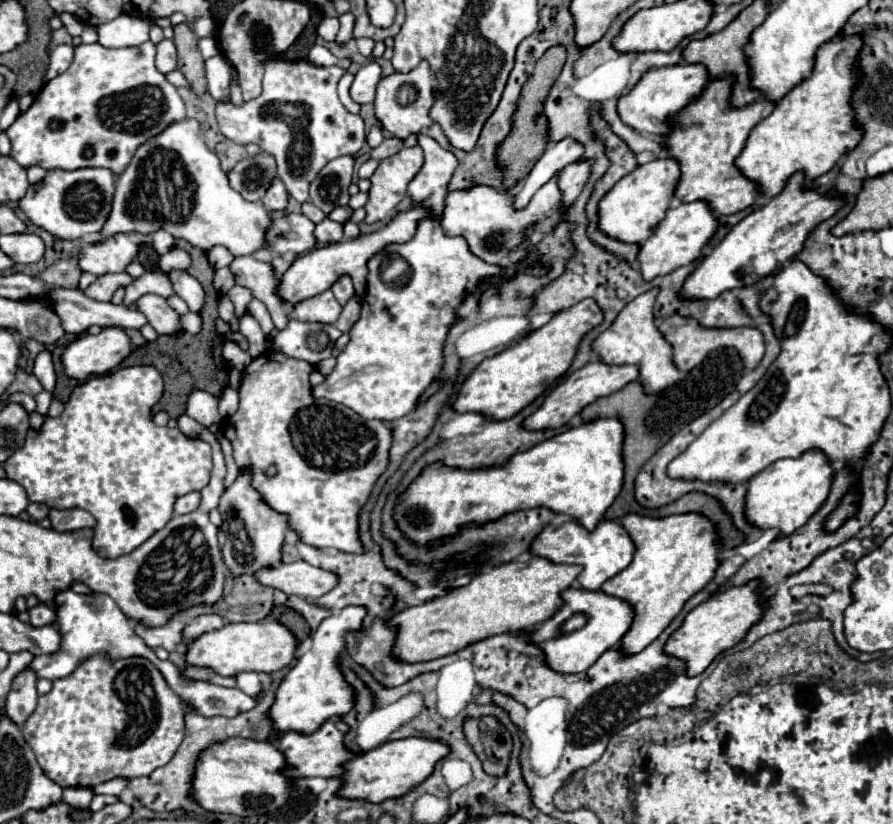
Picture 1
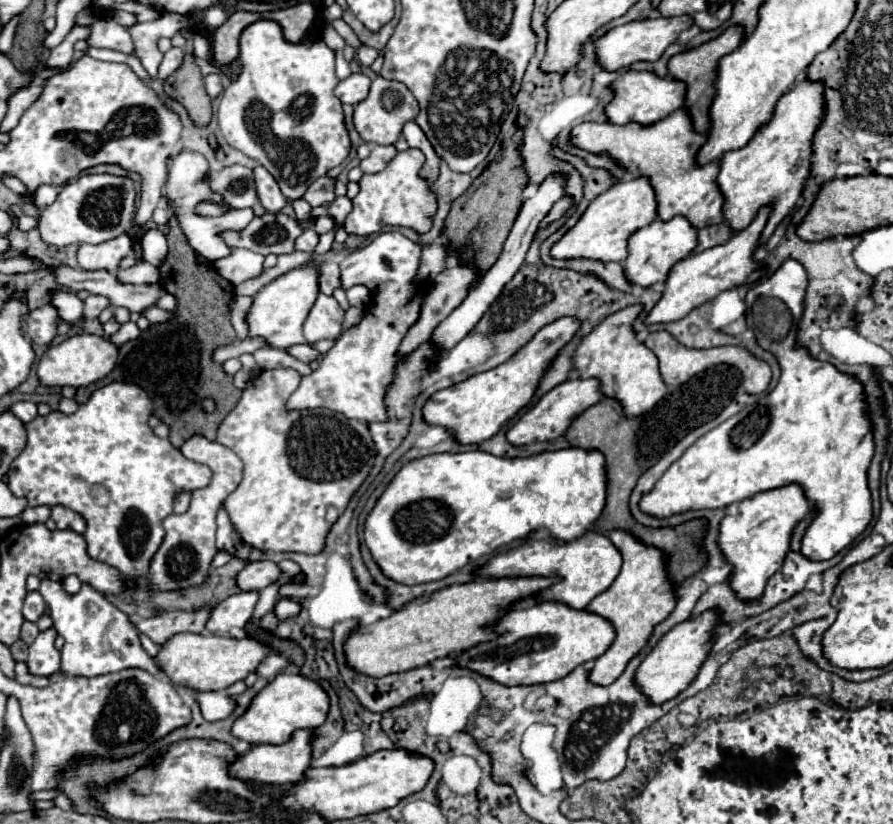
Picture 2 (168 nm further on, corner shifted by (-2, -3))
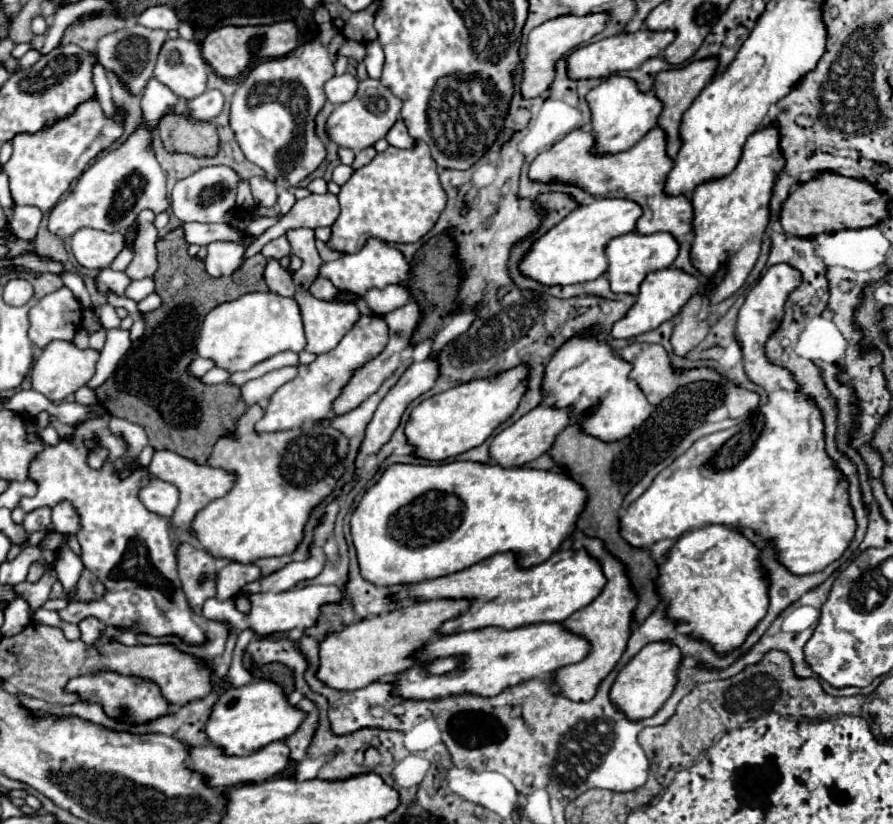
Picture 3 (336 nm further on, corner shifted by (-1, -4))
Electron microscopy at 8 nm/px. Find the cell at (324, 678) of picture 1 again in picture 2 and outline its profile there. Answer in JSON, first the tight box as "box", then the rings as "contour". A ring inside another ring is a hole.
{"box":[233,674,329,744],"contour":[[[277,674],[251,702],[249,710],[235,720],[233,736],[249,744],[283,744],[289,742],[299,728],[319,728],[329,714],[329,694],[319,682],[303,674]]]}

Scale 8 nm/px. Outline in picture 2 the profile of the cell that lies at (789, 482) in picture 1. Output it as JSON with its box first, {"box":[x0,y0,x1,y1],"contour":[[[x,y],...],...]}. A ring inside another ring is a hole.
{"box":[719,484,811,600],"contour":[[[785,484],[779,488],[757,492],[751,498],[737,502],[721,520],[719,546],[733,566],[731,588],[741,600],[755,600],[761,596],[765,582],[783,566],[793,528],[805,518],[811,504],[799,484]]]}

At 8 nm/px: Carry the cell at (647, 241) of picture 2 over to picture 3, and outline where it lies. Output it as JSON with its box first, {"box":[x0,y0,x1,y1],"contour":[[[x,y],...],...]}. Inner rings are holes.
{"box":[604,233,678,295],"contour":[[[626,233],[616,239],[612,239],[604,249],[608,269],[606,277],[610,281],[612,293],[628,293],[636,295],[640,283],[644,281],[644,275],[666,269],[672,265],[672,261],[678,255],[678,243],[668,233],[652,233],[652,235],[638,235],[638,233]]]}

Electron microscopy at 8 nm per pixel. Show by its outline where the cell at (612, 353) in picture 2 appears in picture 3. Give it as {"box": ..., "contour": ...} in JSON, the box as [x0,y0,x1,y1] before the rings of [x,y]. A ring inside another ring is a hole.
{"box":[542,335,652,443],"contour":[[[580,335],[564,343],[546,365],[542,395],[554,397],[554,409],[570,409],[570,423],[578,425],[582,433],[604,443],[620,441],[634,433],[652,413],[640,387],[628,379],[630,369],[608,345],[590,339],[590,335]]]}

